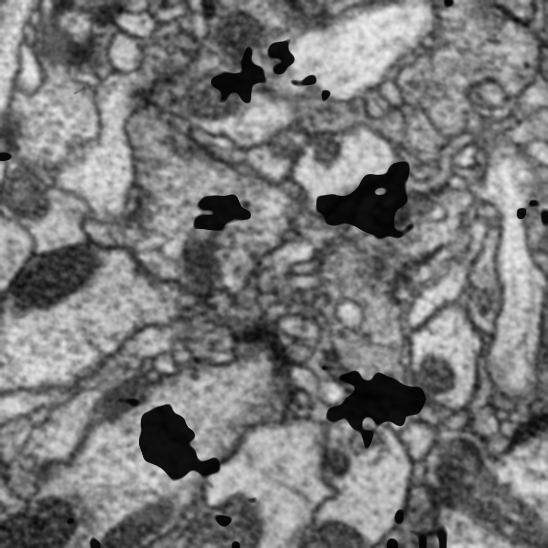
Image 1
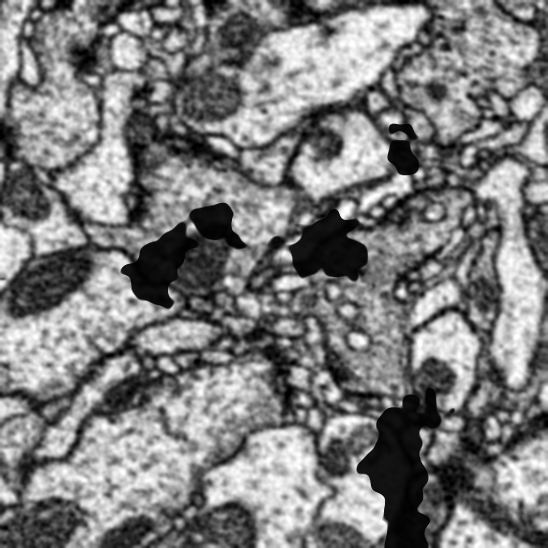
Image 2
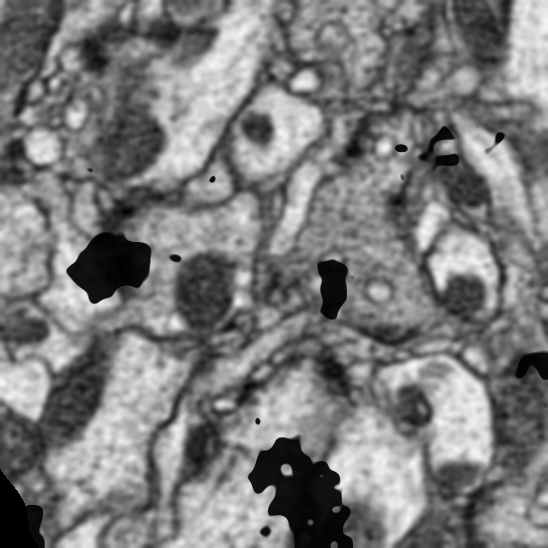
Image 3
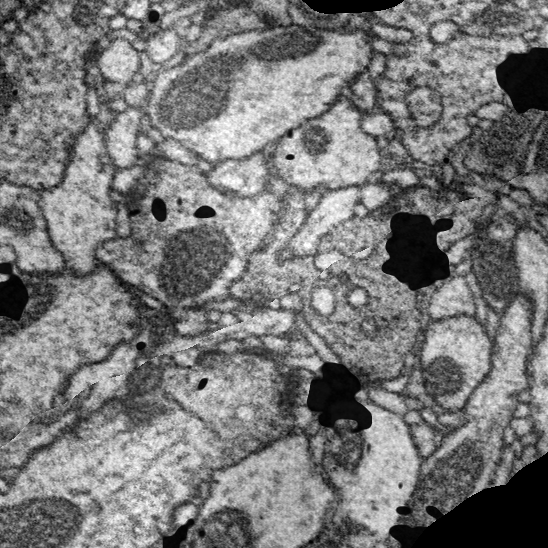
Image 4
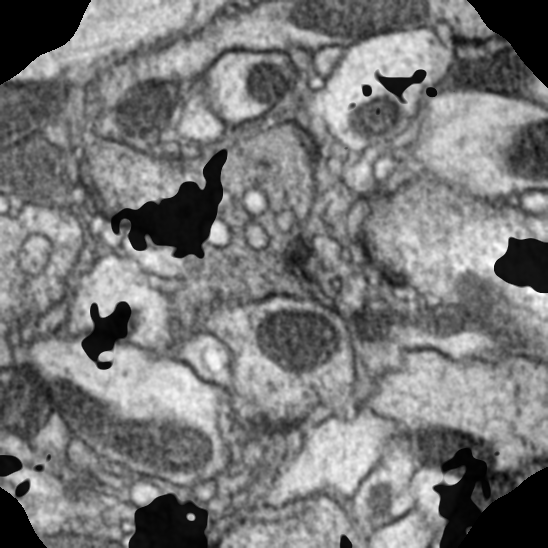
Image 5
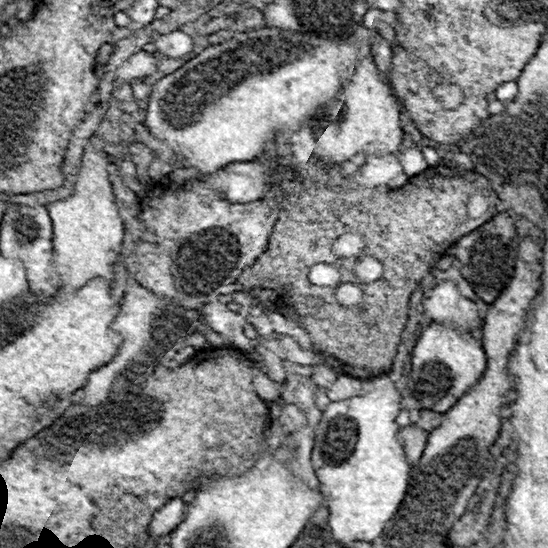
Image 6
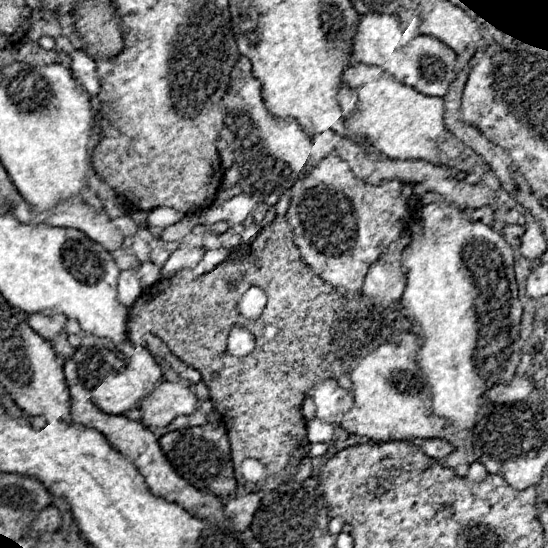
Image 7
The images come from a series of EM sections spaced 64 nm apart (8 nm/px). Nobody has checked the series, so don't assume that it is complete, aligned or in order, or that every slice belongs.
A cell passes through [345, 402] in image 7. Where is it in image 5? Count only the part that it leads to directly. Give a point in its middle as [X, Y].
[165, 260]

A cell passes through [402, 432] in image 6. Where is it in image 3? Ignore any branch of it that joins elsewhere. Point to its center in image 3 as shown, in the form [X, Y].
[475, 355]

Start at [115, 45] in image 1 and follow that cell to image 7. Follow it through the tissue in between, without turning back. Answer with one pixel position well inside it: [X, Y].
[532, 246]

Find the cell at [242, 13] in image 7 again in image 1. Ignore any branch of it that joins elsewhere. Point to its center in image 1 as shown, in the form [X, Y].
[69, 312]

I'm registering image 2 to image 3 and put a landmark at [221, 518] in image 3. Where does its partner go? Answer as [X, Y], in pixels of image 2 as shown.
[112, 464]

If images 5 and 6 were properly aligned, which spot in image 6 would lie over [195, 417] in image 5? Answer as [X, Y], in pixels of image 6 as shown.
[206, 133]

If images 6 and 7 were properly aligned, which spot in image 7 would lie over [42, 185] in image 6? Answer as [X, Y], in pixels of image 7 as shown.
[466, 102]

